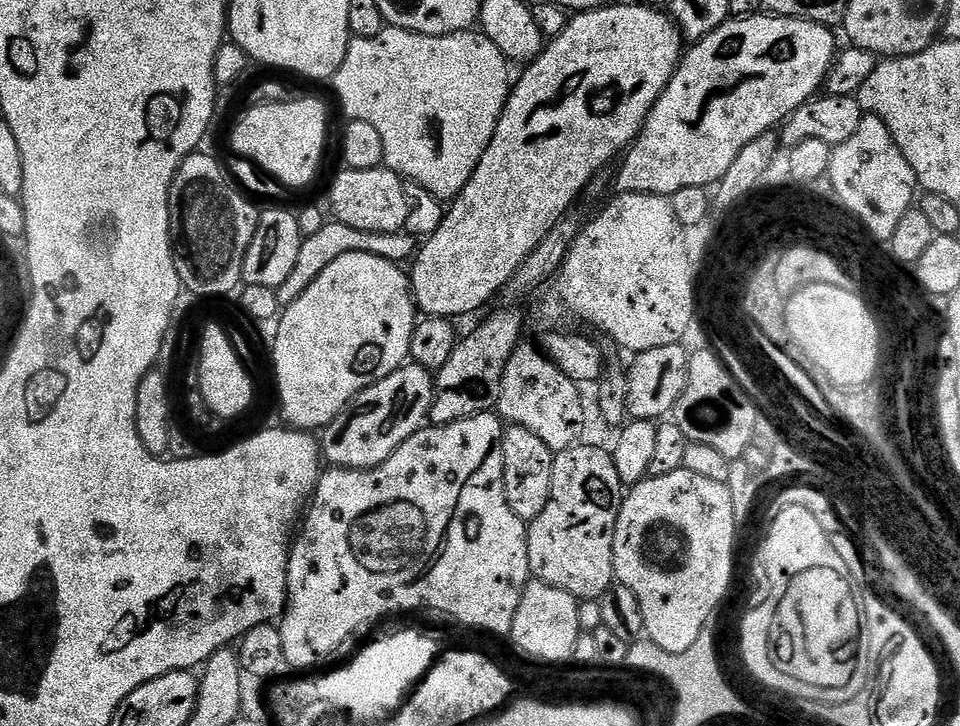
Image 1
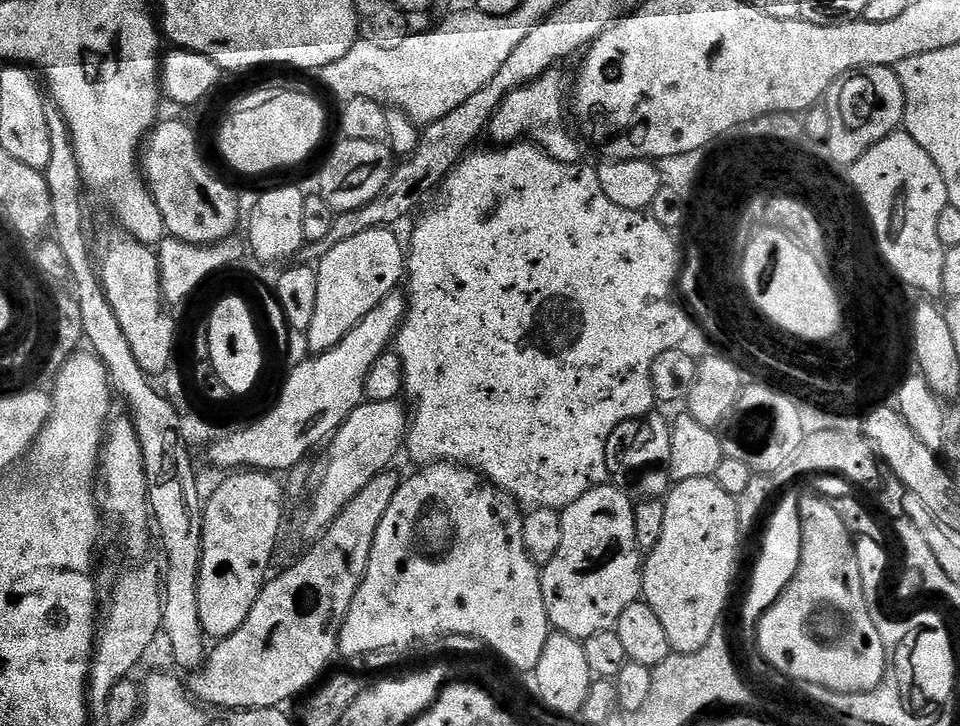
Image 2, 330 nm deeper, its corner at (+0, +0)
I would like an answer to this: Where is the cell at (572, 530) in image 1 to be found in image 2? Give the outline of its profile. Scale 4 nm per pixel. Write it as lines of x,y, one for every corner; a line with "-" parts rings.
605,482
591,488
578,502
560,512
562,543
558,554
543,565
540,581
542,598
546,602
548,623
556,632
583,642
590,634
602,634
602,630
615,629
622,610
642,596
642,553
636,545
634,530
634,500
622,489

